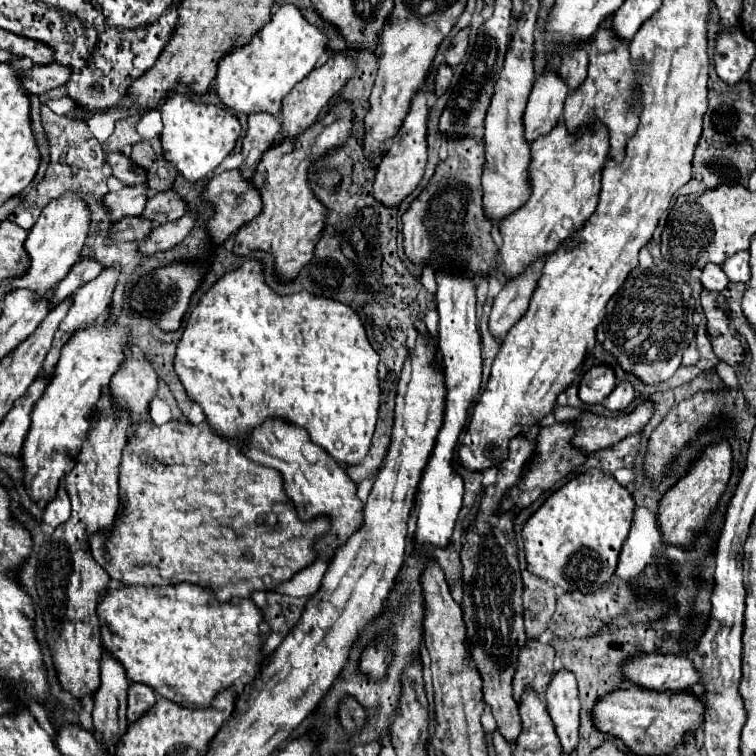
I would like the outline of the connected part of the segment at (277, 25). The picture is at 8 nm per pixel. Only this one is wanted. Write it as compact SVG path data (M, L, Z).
M281 5L271 15L271 21L255 33L255 37L251 39L249 45L245 45L243 49L235 49L235 53L229 53L229 57L223 57L223 61L219 61L219 71L217 71L217 79L215 79L217 97L221 99L221 103L227 109L237 111L237 113L245 113L245 115L273 113L275 115L275 113L279 113L281 99L301 79L305 79L315 69L319 57L325 55L325 43L327 43L325 33L321 33L317 27L309 25L295 5Z

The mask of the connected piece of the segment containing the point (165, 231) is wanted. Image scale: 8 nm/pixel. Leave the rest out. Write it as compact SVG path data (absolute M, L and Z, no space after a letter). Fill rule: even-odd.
M183 215L181 219L177 219L173 223L155 225L151 229L149 237L139 243L139 251L143 255L153 255L157 251L167 251L167 249L175 247L179 241L183 241L187 237L187 233L193 229L193 225L195 225L193 215Z

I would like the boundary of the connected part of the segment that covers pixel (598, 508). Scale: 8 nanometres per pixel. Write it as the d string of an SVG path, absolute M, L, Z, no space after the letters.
M587 469L557 489L525 521L523 543L527 571L563 587L567 593L593 593L609 583L623 541L627 539L635 501L609 473Z

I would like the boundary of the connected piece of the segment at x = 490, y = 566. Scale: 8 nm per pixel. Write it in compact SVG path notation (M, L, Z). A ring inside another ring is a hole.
M517 437L509 443L509 457L507 461L501 463L497 481L485 487L479 515L475 523L467 529L465 543L461 549L461 563L463 563L461 609L467 627L467 649L483 679L483 701L491 707L491 713L497 721L497 731L509 743L515 743L521 729L517 703L521 703L523 691L531 687L537 695L543 695L551 677L555 675L555 667L553 667L555 651L551 651L551 645L533 641L529 649L521 649L527 639L523 629L523 605L521 605L523 585L521 585L519 561L517 561L517 543L513 533L515 513L497 511L497 505L505 497L505 493L519 483L519 477L527 461L531 461L533 453L535 453L535 443L531 443L527 437ZM511 679L513 679L513 691L511 691Z

